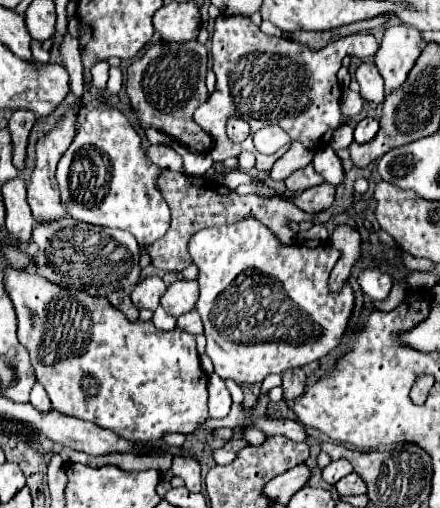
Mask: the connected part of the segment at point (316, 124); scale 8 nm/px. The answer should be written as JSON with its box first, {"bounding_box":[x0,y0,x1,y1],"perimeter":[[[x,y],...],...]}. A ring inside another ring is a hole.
{"bounding_box":[194,16,378,170],"perimeter":[[[218,16],[212,36],[212,60],[216,74],[216,90],[208,96],[206,104],[198,106],[194,112],[194,122],[200,124],[214,140],[210,156],[214,162],[222,162],[230,156],[238,158],[240,152],[250,150],[256,156],[258,170],[270,170],[274,162],[288,150],[282,146],[276,154],[264,156],[252,144],[252,134],[264,126],[276,124],[292,140],[302,142],[306,148],[318,150],[328,146],[336,128],[342,126],[340,114],[340,86],[336,72],[342,66],[346,54],[366,58],[374,56],[378,42],[372,34],[352,34],[320,50],[308,50],[298,42],[266,36],[248,16]],[[230,118],[242,118],[250,124],[250,134],[244,142],[232,142],[226,134],[226,124]]]}

